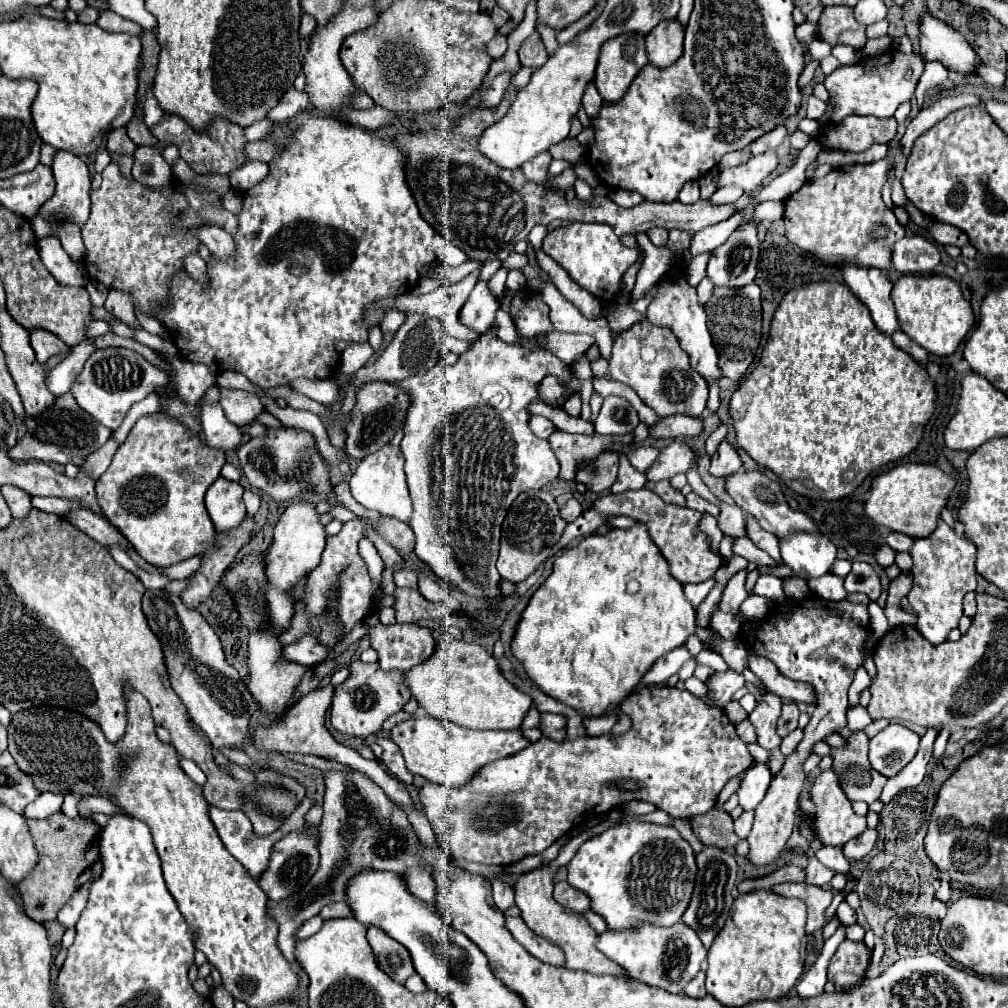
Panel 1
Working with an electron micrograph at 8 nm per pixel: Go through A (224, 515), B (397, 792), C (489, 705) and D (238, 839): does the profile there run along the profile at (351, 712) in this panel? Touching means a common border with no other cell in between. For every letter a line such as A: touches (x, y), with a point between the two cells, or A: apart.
A: apart
B: touches (332, 697)
C: touches (406, 685)
D: apart

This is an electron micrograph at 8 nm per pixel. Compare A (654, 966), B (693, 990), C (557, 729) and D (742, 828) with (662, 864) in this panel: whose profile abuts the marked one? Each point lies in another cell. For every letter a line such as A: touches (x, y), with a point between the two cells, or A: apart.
A: touches (641, 926)
B: apart
C: apart
D: apart

